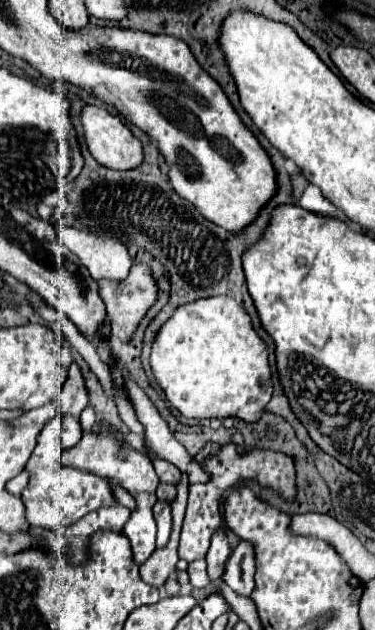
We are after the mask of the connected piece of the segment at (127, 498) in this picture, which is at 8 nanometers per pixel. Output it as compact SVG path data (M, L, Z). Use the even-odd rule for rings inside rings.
M110 483L110 487L112 487L112 495L114 495L114 499L116 499L116 503L120 503L120 505L126 505L130 511L134 511L134 497L124 489L124 487L120 487L118 483Z

